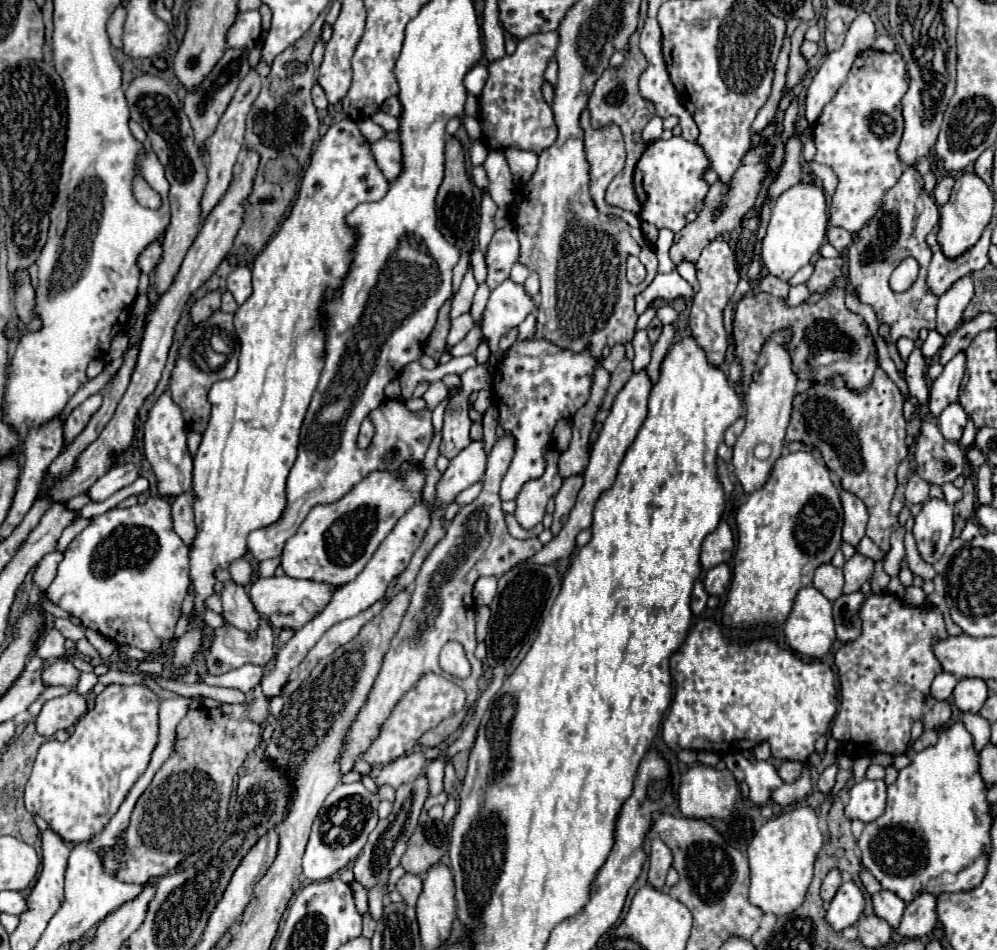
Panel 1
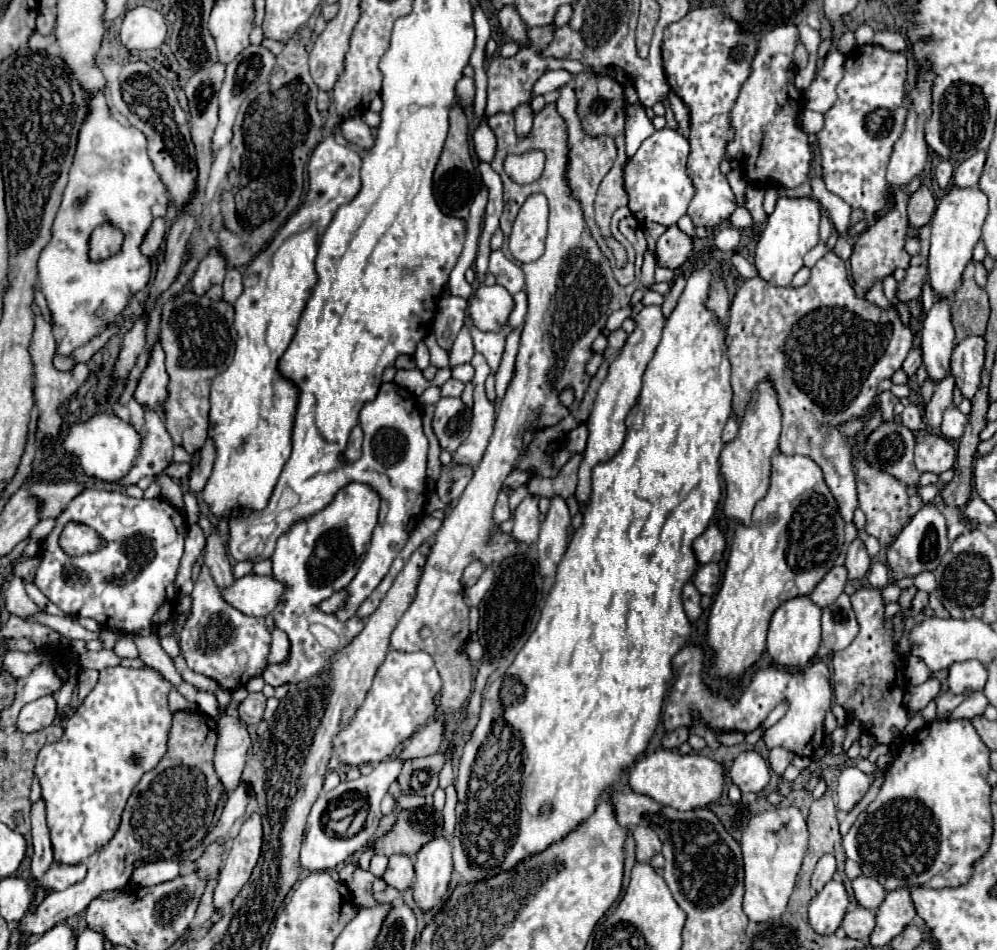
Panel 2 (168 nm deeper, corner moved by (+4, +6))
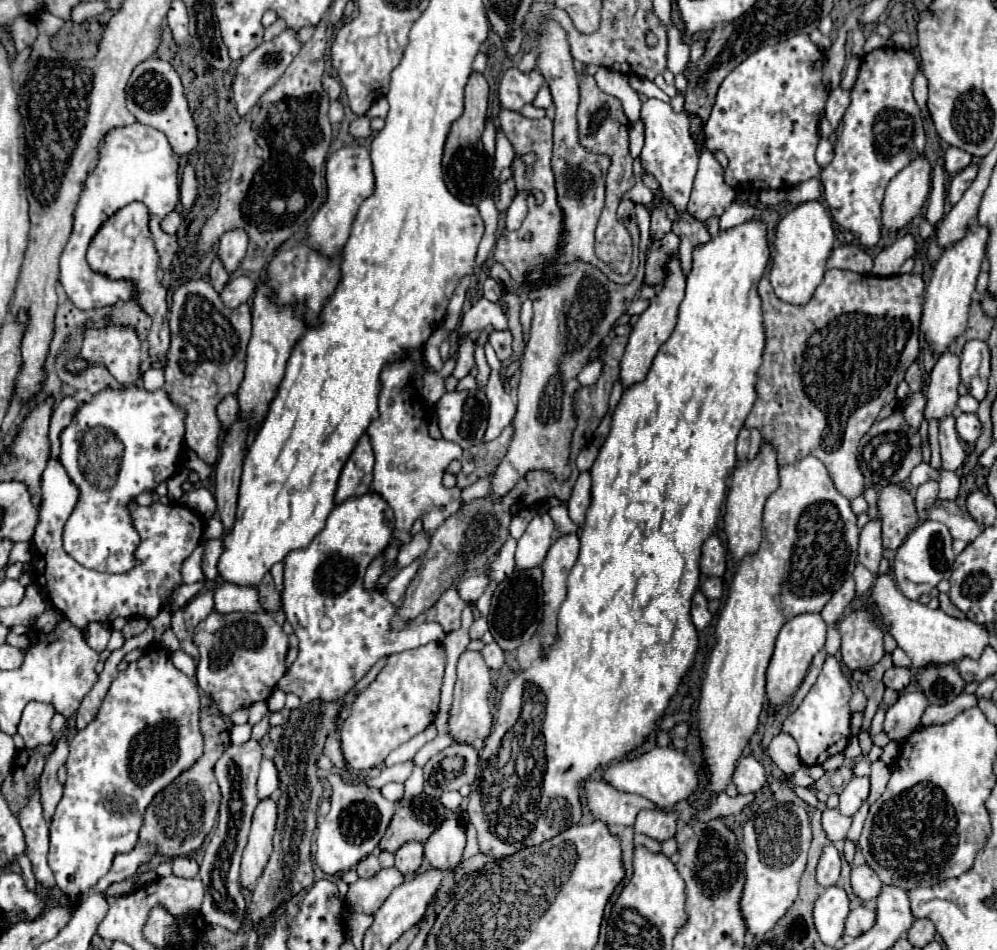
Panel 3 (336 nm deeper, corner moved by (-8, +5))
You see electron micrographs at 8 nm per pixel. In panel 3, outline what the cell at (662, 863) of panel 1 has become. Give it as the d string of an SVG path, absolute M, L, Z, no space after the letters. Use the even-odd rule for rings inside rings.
M643 810L637 816L635 832L665 842L675 836L675 814L663 814L659 810Z

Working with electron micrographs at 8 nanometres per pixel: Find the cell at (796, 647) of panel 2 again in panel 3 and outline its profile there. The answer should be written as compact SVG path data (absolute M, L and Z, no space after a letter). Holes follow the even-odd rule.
M805 612L799 614L791 620L787 620L777 636L777 644L775 644L775 652L767 670L767 702L769 708L779 708L783 706L791 694L795 694L795 690L801 686L807 668L813 660L813 656L825 646L825 636L827 636L827 624L819 614L813 612Z

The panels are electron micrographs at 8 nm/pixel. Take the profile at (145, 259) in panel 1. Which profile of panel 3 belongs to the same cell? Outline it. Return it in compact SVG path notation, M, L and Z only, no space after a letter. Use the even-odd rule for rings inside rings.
M179 212L167 214L167 216L163 218L163 222L161 222L161 230L167 232L167 234L177 234L179 226L181 226L181 216L179 216Z

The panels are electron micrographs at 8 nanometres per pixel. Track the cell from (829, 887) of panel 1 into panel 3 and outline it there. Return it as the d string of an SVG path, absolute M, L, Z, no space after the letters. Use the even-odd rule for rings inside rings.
M825 846L819 866L817 866L817 882L821 886L835 886L841 874L841 856L835 846Z

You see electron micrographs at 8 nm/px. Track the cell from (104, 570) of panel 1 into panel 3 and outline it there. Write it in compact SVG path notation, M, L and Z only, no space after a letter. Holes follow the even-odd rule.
M51 458L43 472L41 516L33 536L37 554L33 564L35 582L41 586L41 590L45 590L51 604L81 630L85 630L91 622L111 624L119 616L127 620L153 620L169 602L173 590L183 584L181 566L199 544L205 520L183 504L171 506L153 502L151 506L139 506L137 502L129 502L133 528L141 538L141 544L135 550L135 558L139 560L139 564L125 574L101 574L97 570L89 570L77 564L63 550L63 526L69 514L77 508L79 496L81 490L73 486L73 480L69 478L67 470L57 458Z

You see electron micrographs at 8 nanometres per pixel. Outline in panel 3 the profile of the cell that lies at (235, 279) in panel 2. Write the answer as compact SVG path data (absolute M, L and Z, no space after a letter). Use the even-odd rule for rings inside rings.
M239 276L225 286L225 290L221 292L221 300L229 308L237 308L245 304L253 296L253 292L255 292L255 282L249 276Z

